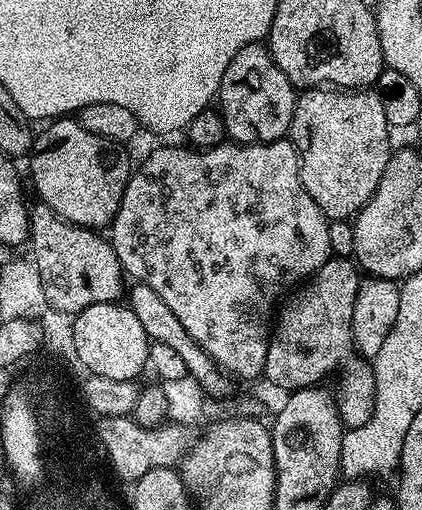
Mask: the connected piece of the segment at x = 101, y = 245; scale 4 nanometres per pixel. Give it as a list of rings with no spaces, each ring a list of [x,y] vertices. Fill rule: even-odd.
[[[40,200],[30,205],[29,246],[33,248],[31,258],[41,276],[47,305],[54,313],[74,316],[89,306],[116,303],[124,295],[125,285],[123,286],[122,277],[124,278],[125,271],[113,250],[112,243],[100,236],[102,235],[94,229],[67,223]]]

